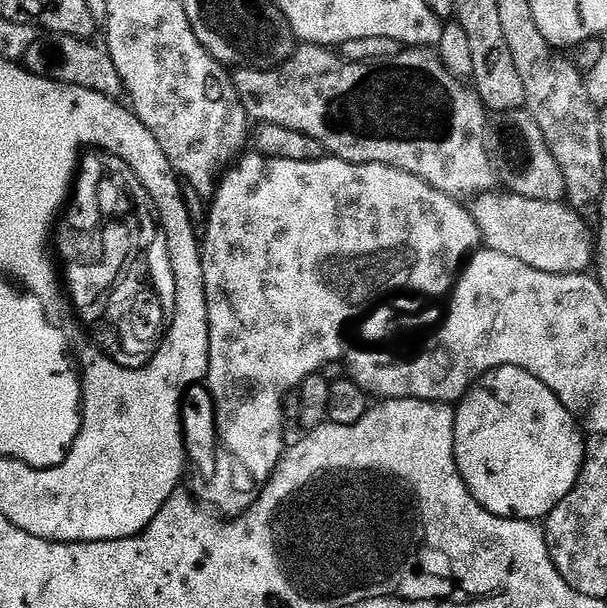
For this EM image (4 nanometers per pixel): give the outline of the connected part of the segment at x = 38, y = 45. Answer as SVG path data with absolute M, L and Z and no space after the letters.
M61 33L37 36L30 49L22 58L24 68L42 79L50 79L58 83L66 83L74 87L86 87L90 91L98 91L107 97L119 98L122 93L118 67L110 59L110 55L100 46L91 45L91 40L83 37L67 37Z

